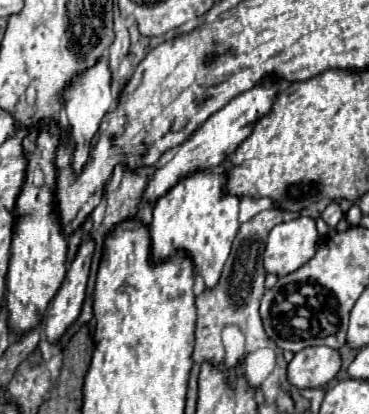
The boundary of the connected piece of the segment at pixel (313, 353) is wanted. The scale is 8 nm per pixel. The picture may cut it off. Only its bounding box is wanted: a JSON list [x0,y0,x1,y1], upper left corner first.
[288,346,340,388]

